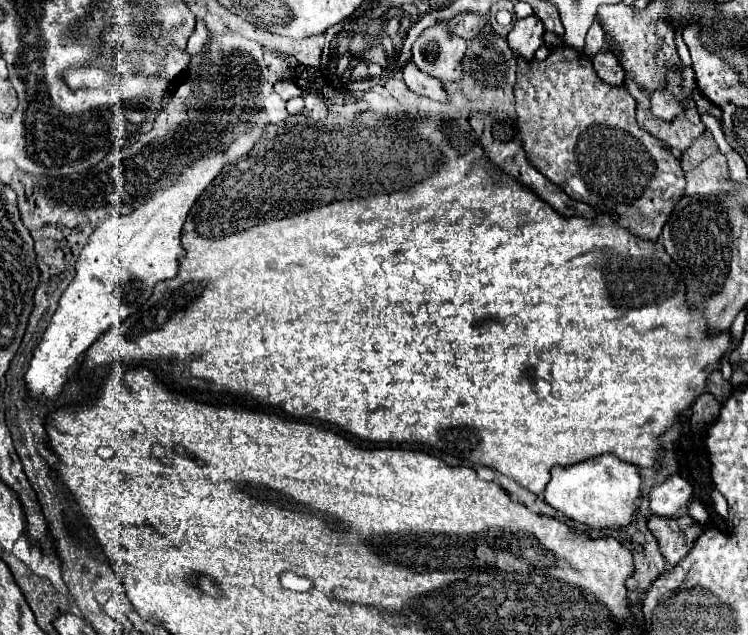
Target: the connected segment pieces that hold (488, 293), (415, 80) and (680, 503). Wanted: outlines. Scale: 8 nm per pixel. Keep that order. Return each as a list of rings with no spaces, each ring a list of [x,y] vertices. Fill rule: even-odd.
[[[318,84],[318,94],[320,94],[320,96],[318,96],[318,98],[308,98],[308,100],[306,100],[306,108],[304,108],[304,114],[302,114],[302,116],[298,116],[298,118],[288,118],[288,120],[286,120],[286,122],[280,122],[280,124],[270,124],[270,126],[266,126],[266,134],[264,134],[264,138],[260,138],[260,144],[256,144],[256,148],[252,148],[252,150],[258,150],[258,158],[254,158],[254,170],[252,170],[252,174],[248,174],[248,172],[244,172],[244,160],[240,160],[240,162],[234,162],[234,168],[232,168],[232,166],[224,166],[224,168],[222,168],[222,172],[220,172],[220,174],[218,174],[218,176],[216,176],[216,178],[214,178],[214,180],[212,180],[212,184],[210,184],[210,186],[208,186],[208,188],[206,188],[206,190],[204,190],[204,192],[202,192],[202,194],[200,194],[200,198],[198,198],[198,200],[196,200],[196,202],[194,202],[194,206],[192,206],[192,210],[190,210],[190,214],[188,214],[188,218],[186,218],[186,222],[184,222],[184,228],[182,228],[182,248],[184,248],[184,250],[186,250],[186,254],[184,254],[184,256],[182,256],[182,258],[180,258],[180,268],[178,268],[178,274],[176,274],[176,278],[172,278],[172,280],[166,280],[166,282],[160,282],[160,284],[156,284],[156,288],[154,288],[154,292],[152,292],[152,296],[150,296],[150,298],[148,298],[148,300],[146,300],[146,302],[144,302],[144,304],[142,304],[142,306],[140,306],[140,310],[138,310],[138,312],[134,312],[134,314],[132,314],[132,316],[128,316],[128,318],[126,318],[126,320],[124,320],[124,322],[118,322],[118,324],[114,324],[114,326],[112,326],[112,328],[110,328],[110,330],[106,330],[106,332],[104,332],[104,334],[102,334],[102,336],[100,336],[100,338],[98,338],[98,340],[96,340],[96,342],[94,342],[94,344],[92,344],[92,346],[90,346],[90,348],[88,348],[88,350],[86,350],[86,354],[84,354],[84,360],[82,360],[82,364],[80,364],[80,370],[78,370],[78,374],[80,374],[80,380],[82,380],[82,382],[88,382],[88,376],[90,376],[90,372],[92,372],[92,370],[96,370],[96,368],[100,368],[100,366],[110,366],[110,365],[112,365],[112,364],[115,364],[115,363],[120,363],[120,364],[122,364],[122,365],[125,365],[125,366],[127,366],[127,364],[128,364],[128,366],[130,366],[130,364],[150,364],[150,366],[154,366],[154,368],[158,368],[158,370],[160,370],[160,374],[162,374],[162,376],[164,376],[164,378],[166,378],[166,380],[168,380],[168,382],[172,382],[172,384],[174,384],[174,386],[180,386],[180,388],[194,388],[194,390],[202,390],[202,392],[208,392],[208,394],[212,394],[212,395],[213,395],[213,396],[214,396],[214,397],[216,397],[216,398],[218,398],[218,399],[222,399],[222,398],[225,398],[225,397],[230,397],[230,398],[236,398],[236,399],[242,399],[242,400],[244,400],[244,401],[246,401],[246,402],[253,402],[253,403],[254,403],[254,404],[255,404],[255,405],[257,405],[257,404],[258,404],[258,406],[280,406],[280,408],[282,408],[282,412],[284,412],[284,414],[288,414],[288,416],[294,416],[294,418],[302,418],[302,416],[304,416],[304,418],[308,418],[308,420],[310,420],[310,418],[312,418],[312,420],[322,420],[322,422],[330,422],[330,424],[334,424],[334,426],[338,426],[338,428],[342,428],[342,430],[344,430],[344,432],[348,432],[348,434],[352,434],[352,436],[354,436],[354,438],[358,438],[358,440],[368,440],[368,442],[384,442],[384,444],[394,444],[394,442],[396,442],[396,444],[410,444],[410,442],[414,442],[414,444],[422,444],[422,446],[424,446],[424,448],[426,448],[426,450],[436,450],[436,452],[446,452],[446,454],[454,454],[454,456],[456,456],[456,458],[460,458],[460,460],[464,460],[464,462],[472,462],[472,464],[482,464],[482,466],[490,466],[490,468],[496,468],[496,470],[500,470],[500,472],[502,472],[502,474],[504,474],[504,476],[508,476],[508,478],[514,478],[514,480],[516,480],[516,482],[518,482],[518,484],[520,484],[520,486],[524,486],[524,488],[528,488],[528,490],[530,490],[530,492],[532,492],[532,494],[536,494],[536,496],[538,496],[538,494],[542,494],[542,492],[544,492],[544,488],[546,488],[546,484],[548,484],[548,480],[550,480],[550,468],[552,468],[552,466],[556,466],[556,464],[560,464],[560,466],[568,466],[568,464],[576,464],[576,462],[582,462],[582,460],[586,460],[586,458],[592,458],[592,456],[600,456],[600,454],[614,454],[614,456],[618,456],[618,458],[620,458],[620,460],[624,460],[624,462],[628,462],[628,464],[634,464],[634,466],[644,466],[644,468],[652,468],[652,466],[656,466],[656,458],[658,458],[658,448],[660,448],[660,446],[658,446],[658,436],[660,436],[660,434],[662,434],[662,432],[664,432],[664,430],[668,430],[668,426],[672,426],[672,422],[674,422],[674,420],[676,420],[676,416],[678,416],[678,414],[680,414],[680,412],[682,412],[682,410],[686,410],[686,408],[688,408],[688,406],[690,406],[690,404],[692,404],[692,402],[694,402],[694,400],[696,400],[696,398],[698,398],[698,396],[700,396],[700,394],[704,394],[704,392],[706,392],[706,376],[708,376],[708,372],[712,372],[712,370],[716,370],[716,366],[720,366],[720,358],[722,358],[722,356],[724,356],[724,354],[726,354],[726,352],[728,352],[728,350],[730,350],[730,348],[732,348],[732,340],[730,340],[730,334],[718,334],[718,336],[704,336],[704,334],[706,334],[706,332],[704,332],[704,330],[706,330],[706,322],[704,322],[704,318],[702,318],[702,314],[700,314],[700,312],[696,312],[696,310],[694,310],[694,312],[690,312],[690,310],[688,310],[688,304],[686,304],[686,300],[684,300],[684,284],[682,284],[682,282],[680,282],[680,280],[678,280],[678,278],[676,278],[676,276],[674,276],[674,274],[672,274],[672,272],[666,272],[666,270],[672,270],[672,262],[670,262],[670,256],[668,256],[668,254],[664,254],[664,248],[662,248],[662,244],[660,244],[660,242],[650,242],[650,240],[642,240],[642,238],[636,238],[636,236],[632,236],[632,234],[630,234],[630,232],[628,232],[628,230],[622,230],[622,228],[618,228],[618,226],[616,226],[616,224],[614,224],[614,216],[612,216],[612,214],[610,214],[610,212],[598,212],[598,216],[596,216],[596,218],[594,218],[594,220],[588,220],[588,218],[564,218],[564,216],[560,216],[560,214],[558,214],[558,212],[556,212],[556,210],[552,210],[552,208],[550,208],[550,206],[548,206],[548,204],[546,204],[546,202],[544,202],[544,200],[540,200],[540,198],[538,198],[538,196],[534,196],[534,192],[530,192],[530,190],[526,190],[526,188],[524,188],[524,186],[522,186],[522,184],[516,184],[516,180],[510,180],[510,178],[508,178],[508,176],[504,176],[504,174],[502,174],[502,172],[498,172],[498,170],[496,170],[496,168],[494,168],[494,166],[488,166],[488,158],[486,158],[486,156],[484,156],[484,152],[482,152],[482,148],[480,148],[480,144],[478,144],[478,138],[476,138],[476,134],[474,134],[474,130],[472,130],[472,128],[470,128],[470,124],[468,124],[468,120],[464,120],[464,118],[456,118],[456,120],[450,120],[450,122],[442,122],[442,120],[438,120],[438,118],[434,118],[434,116],[426,116],[426,114],[420,114],[420,116],[422,116],[422,118],[424,118],[424,120],[420,120],[420,122],[418,122],[418,124],[412,124],[412,126],[408,126],[408,128],[404,128],[404,122],[398,122],[398,124],[394,124],[394,126],[370,126],[370,124],[368,124],[368,126],[360,126],[360,124],[362,124],[362,122],[360,122],[360,116],[358,116],[358,114],[356,114],[356,112],[352,112],[352,110],[348,110],[348,116],[346,116],[346,106],[350,106],[350,104],[352,104],[352,102],[354,102],[354,100],[352,100],[352,98],[354,98],[354,94],[358,94],[358,92],[360,92],[360,90],[364,90],[364,84],[342,84],[342,88],[344,88],[344,90],[340,90],[340,86],[332,86],[332,84]],[[320,104],[324,104],[324,106],[326,106],[326,120],[318,120],[318,118],[320,118],[320,114],[318,114],[318,106],[320,106]]]
[[[410,62],[410,64],[406,64],[406,66],[402,68],[402,76],[404,76],[406,86],[408,86],[412,92],[422,94],[422,96],[432,98],[432,100],[442,102],[442,104],[450,102],[444,86],[442,86],[442,82],[436,80],[436,78],[432,78],[432,76],[428,76],[428,74],[424,74],[424,72],[420,72],[420,70],[414,66],[414,62]]]
[[[678,474],[668,476],[662,484],[654,486],[648,494],[650,498],[650,510],[656,516],[674,516],[676,512],[684,510],[686,504],[692,500],[694,492],[692,486],[688,484],[688,480],[684,480]]]

